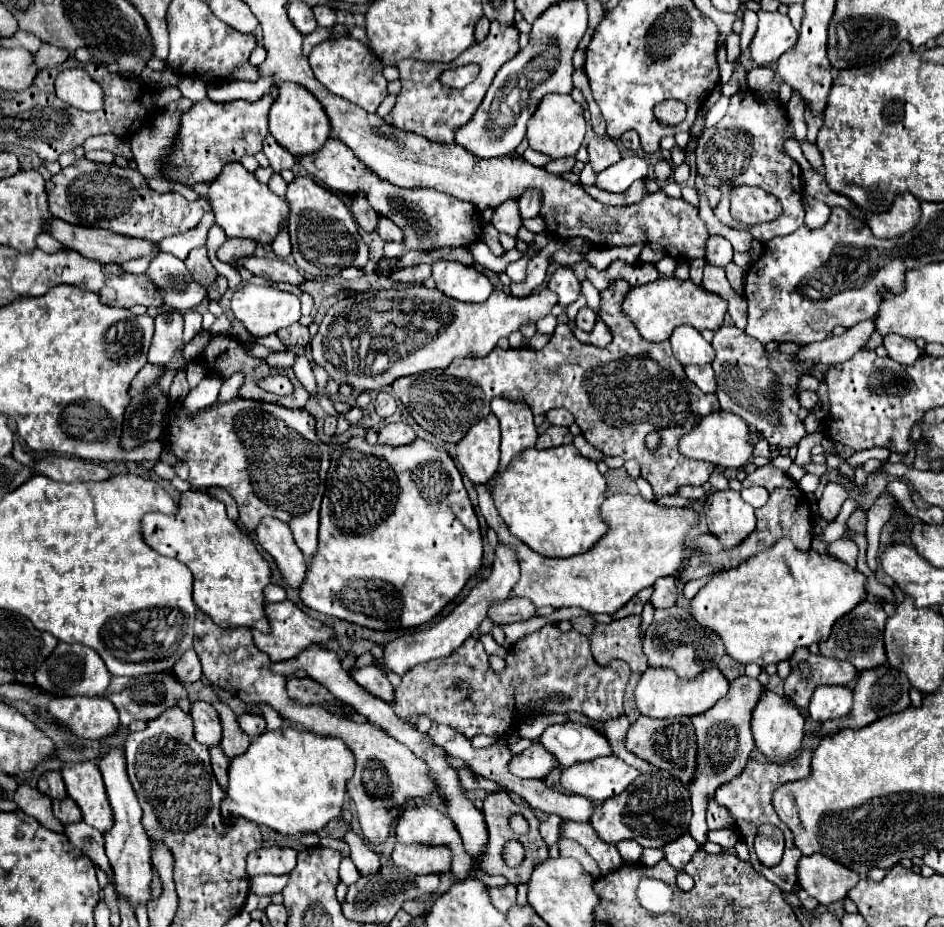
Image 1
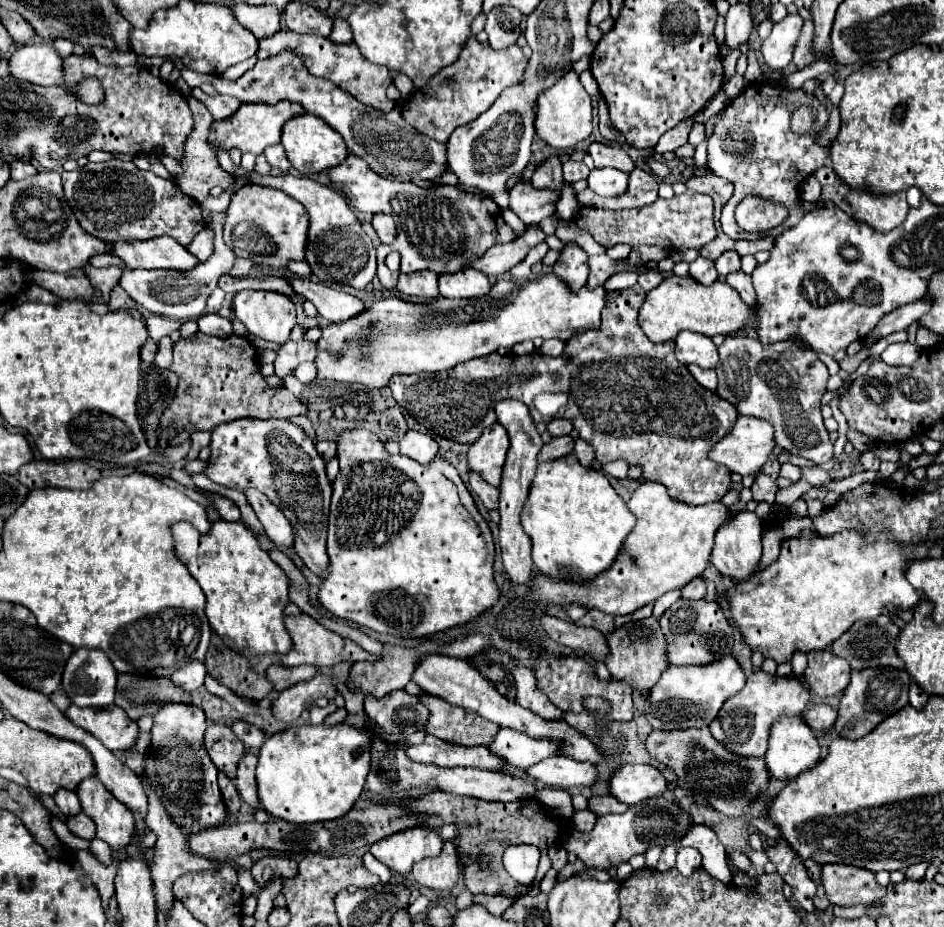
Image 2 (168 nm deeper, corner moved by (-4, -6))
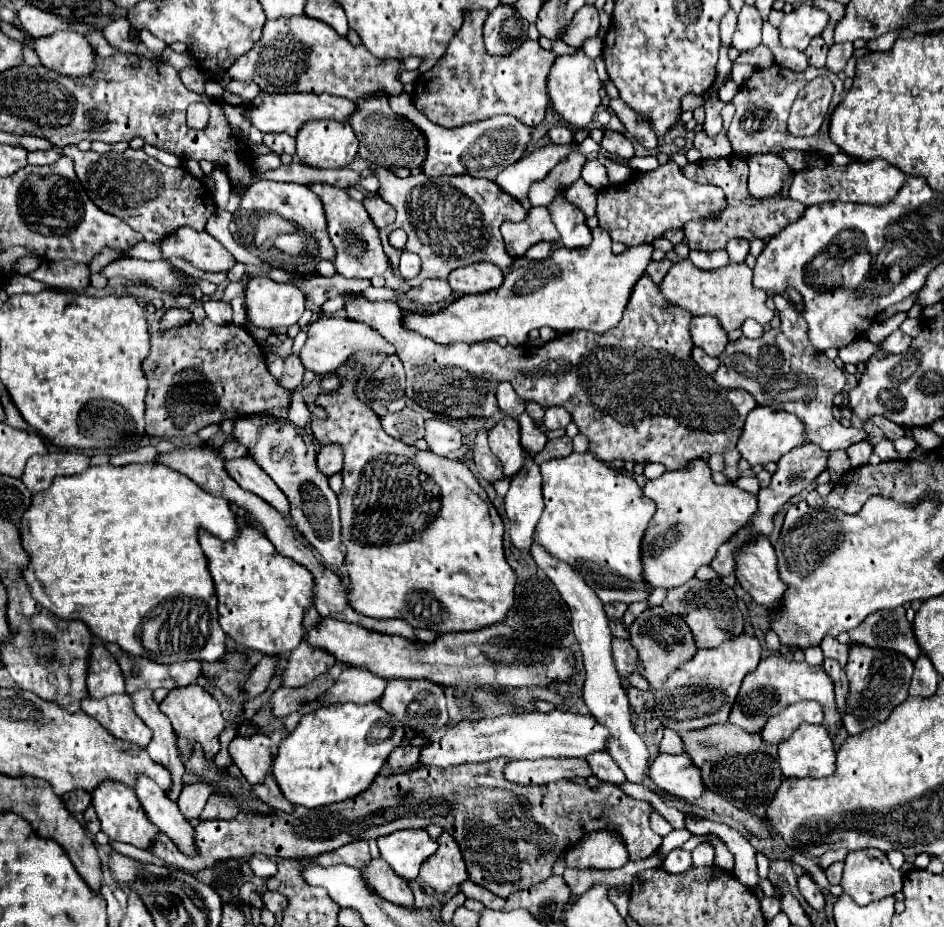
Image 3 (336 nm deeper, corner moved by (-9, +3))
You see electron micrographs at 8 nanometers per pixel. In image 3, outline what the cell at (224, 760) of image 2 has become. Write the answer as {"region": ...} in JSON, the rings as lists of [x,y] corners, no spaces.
{"region":[[[257,732],[253,736],[237,736],[229,744],[229,754],[233,762],[239,766],[245,780],[253,786],[261,784],[265,776],[273,768],[273,752],[277,752],[277,746],[269,740],[269,736]]]}

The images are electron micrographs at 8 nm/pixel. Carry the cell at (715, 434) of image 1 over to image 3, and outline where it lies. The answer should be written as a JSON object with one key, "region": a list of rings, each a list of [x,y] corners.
{"region":[[[757,406],[745,422],[743,434],[737,442],[737,450],[741,452],[741,456],[751,464],[767,464],[767,462],[777,462],[785,452],[805,444],[805,424],[801,418],[797,418],[795,414],[783,412],[783,410],[775,410],[771,406]]]}

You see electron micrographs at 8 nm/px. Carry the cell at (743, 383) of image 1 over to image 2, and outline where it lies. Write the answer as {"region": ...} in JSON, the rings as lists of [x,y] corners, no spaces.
{"region":[[[728,335],[724,343],[718,347],[720,361],[716,365],[718,373],[718,389],[716,393],[732,403],[740,415],[752,415],[760,417],[762,421],[768,421],[774,425],[776,433],[776,445],[782,447],[786,453],[800,455],[816,465],[824,465],[832,459],[832,443],[828,439],[828,431],[824,429],[822,415],[820,415],[820,399],[826,393],[826,379],[828,369],[826,365],[812,353],[810,349],[800,349],[792,341],[782,341],[776,345],[762,345],[758,339],[752,337],[738,337]]]}

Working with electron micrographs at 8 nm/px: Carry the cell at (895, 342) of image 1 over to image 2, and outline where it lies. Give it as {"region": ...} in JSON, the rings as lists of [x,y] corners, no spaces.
{"region":[[[892,343],[884,349],[882,361],[888,365],[912,365],[920,357],[920,347],[916,343]]]}

